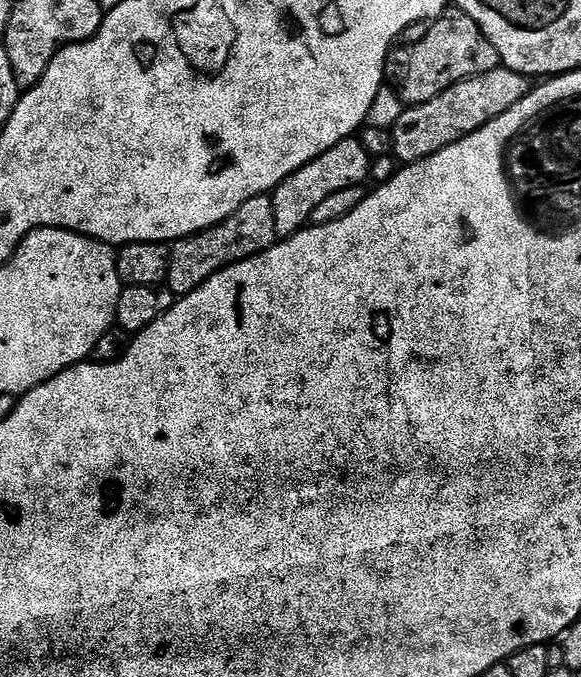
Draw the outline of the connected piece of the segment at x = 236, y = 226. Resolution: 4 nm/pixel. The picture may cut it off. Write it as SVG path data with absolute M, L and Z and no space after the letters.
M271 195L255 196L250 202L242 202L230 218L226 218L214 228L208 228L193 236L175 241L170 248L170 266L166 286L173 297L179 298L198 290L214 274L226 266L237 264L240 260L250 258L259 252L265 252L271 244L277 243L274 230L274 206Z

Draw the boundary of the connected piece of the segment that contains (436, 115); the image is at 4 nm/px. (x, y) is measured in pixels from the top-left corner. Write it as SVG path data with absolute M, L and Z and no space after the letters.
M501 66L442 90L442 94L430 98L430 102L405 107L402 118L398 118L390 130L391 155L401 165L407 166L438 154L438 150L446 150L446 146L454 146L454 142L482 130L486 122L506 114L510 106L518 106L518 102L522 102L522 98L526 98L533 87L533 81L529 77Z

